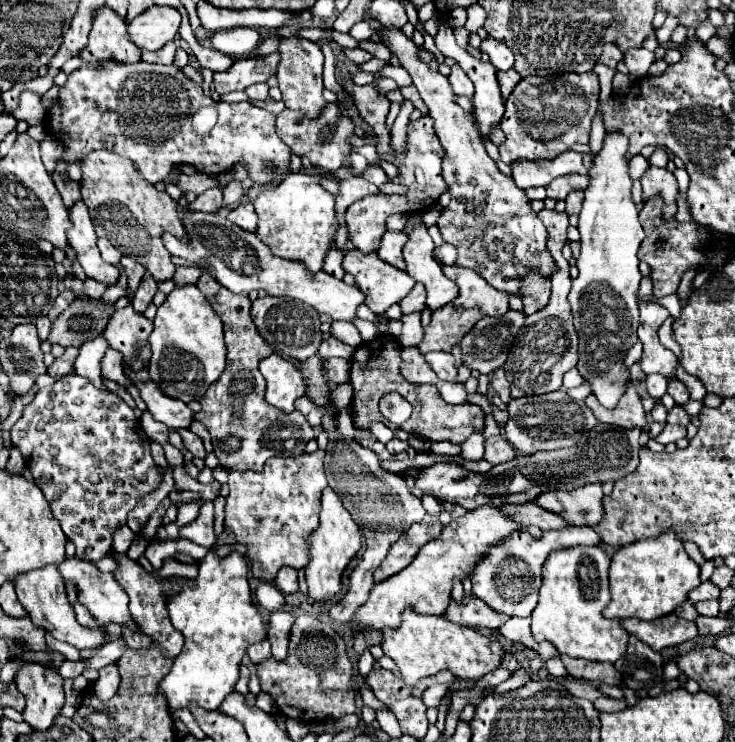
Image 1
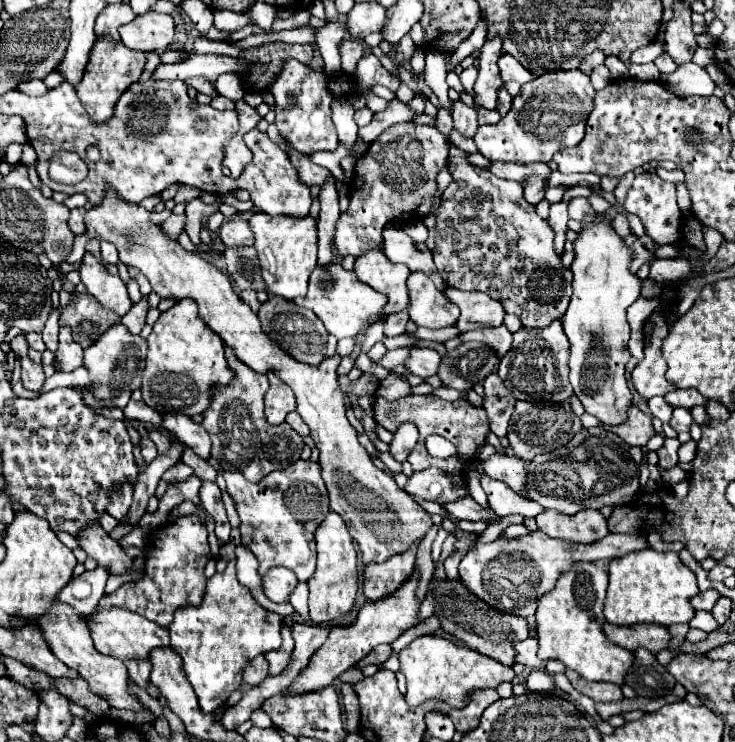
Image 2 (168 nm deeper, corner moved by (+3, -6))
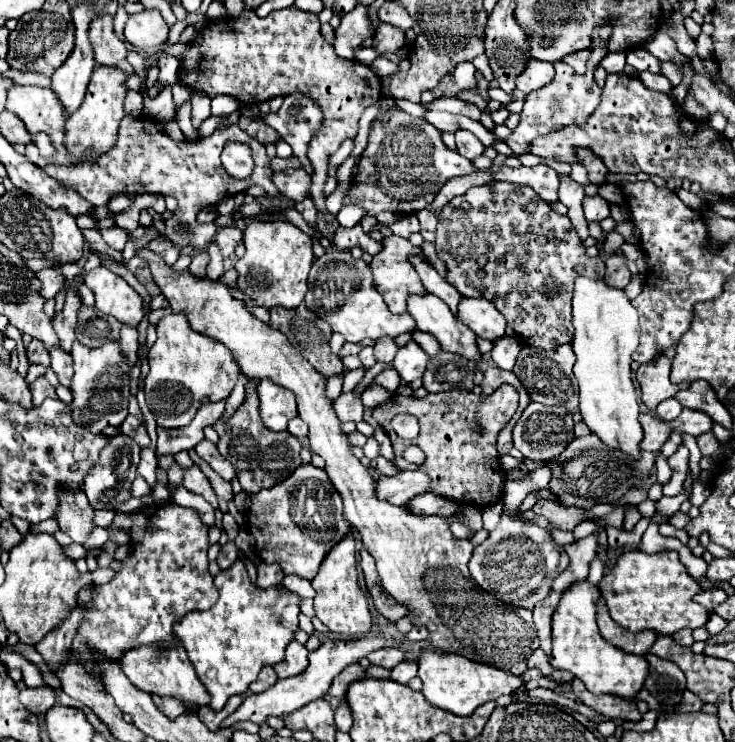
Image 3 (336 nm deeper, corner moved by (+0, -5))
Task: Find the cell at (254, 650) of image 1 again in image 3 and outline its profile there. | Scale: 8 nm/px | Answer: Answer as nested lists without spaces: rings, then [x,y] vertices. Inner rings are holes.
[[[263,668],[263,672],[259,672],[259,678],[249,686],[251,692],[263,692],[269,686],[273,686],[277,682],[277,674],[273,668]]]

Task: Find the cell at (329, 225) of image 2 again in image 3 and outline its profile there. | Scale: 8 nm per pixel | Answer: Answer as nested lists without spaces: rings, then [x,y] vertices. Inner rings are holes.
[[[295,6],[275,10],[265,18],[259,18],[249,8],[239,18],[207,20],[205,28],[189,42],[189,48],[183,54],[179,82],[209,98],[227,94],[243,104],[259,104],[275,96],[285,98],[293,92],[313,98],[323,112],[323,120],[307,150],[307,158],[315,168],[311,196],[317,210],[327,212],[321,194],[327,178],[327,160],[347,138],[357,134],[363,110],[381,98],[381,76],[357,60],[335,56],[319,28],[321,22],[317,14],[301,12]]]

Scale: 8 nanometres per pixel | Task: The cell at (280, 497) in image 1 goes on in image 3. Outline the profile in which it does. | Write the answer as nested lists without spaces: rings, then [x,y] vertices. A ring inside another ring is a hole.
[[[313,464],[299,466],[283,484],[251,496],[247,520],[261,560],[277,562],[285,574],[299,574],[307,580],[315,578],[329,550],[351,532],[349,522],[343,518],[339,492],[335,492],[329,476]]]

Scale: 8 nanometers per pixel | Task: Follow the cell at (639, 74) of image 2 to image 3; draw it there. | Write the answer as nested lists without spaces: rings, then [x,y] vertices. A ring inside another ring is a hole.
[[[641,72],[639,74],[639,80],[643,82],[643,86],[647,86],[649,90],[657,90],[657,92],[665,92],[669,94],[671,92],[671,82],[665,78],[665,76],[659,76],[659,74],[651,74],[651,72]]]

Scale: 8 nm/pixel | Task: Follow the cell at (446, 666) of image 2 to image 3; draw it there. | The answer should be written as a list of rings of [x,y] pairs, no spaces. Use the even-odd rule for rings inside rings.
[[[439,650],[421,652],[417,676],[423,680],[423,696],[427,696],[427,700],[437,708],[443,708],[455,716],[471,716],[481,704],[497,700],[503,694],[513,694],[525,684],[511,672],[467,660],[459,654],[443,654]]]

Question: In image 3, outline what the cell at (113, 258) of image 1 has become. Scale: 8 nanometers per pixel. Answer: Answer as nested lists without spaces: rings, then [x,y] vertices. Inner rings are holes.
[[[111,226],[111,228],[103,228],[99,230],[103,240],[115,248],[115,250],[123,250],[125,248],[125,242],[129,240],[129,232],[125,228],[119,228],[119,226]]]

